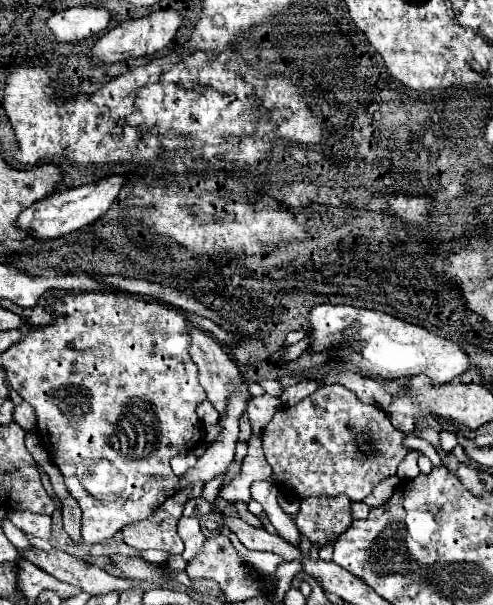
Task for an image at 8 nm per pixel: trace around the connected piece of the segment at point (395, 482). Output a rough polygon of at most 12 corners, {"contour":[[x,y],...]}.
{"contour":[[398,476],[382,480],[364,500],[370,507],[384,504],[401,484]]}

